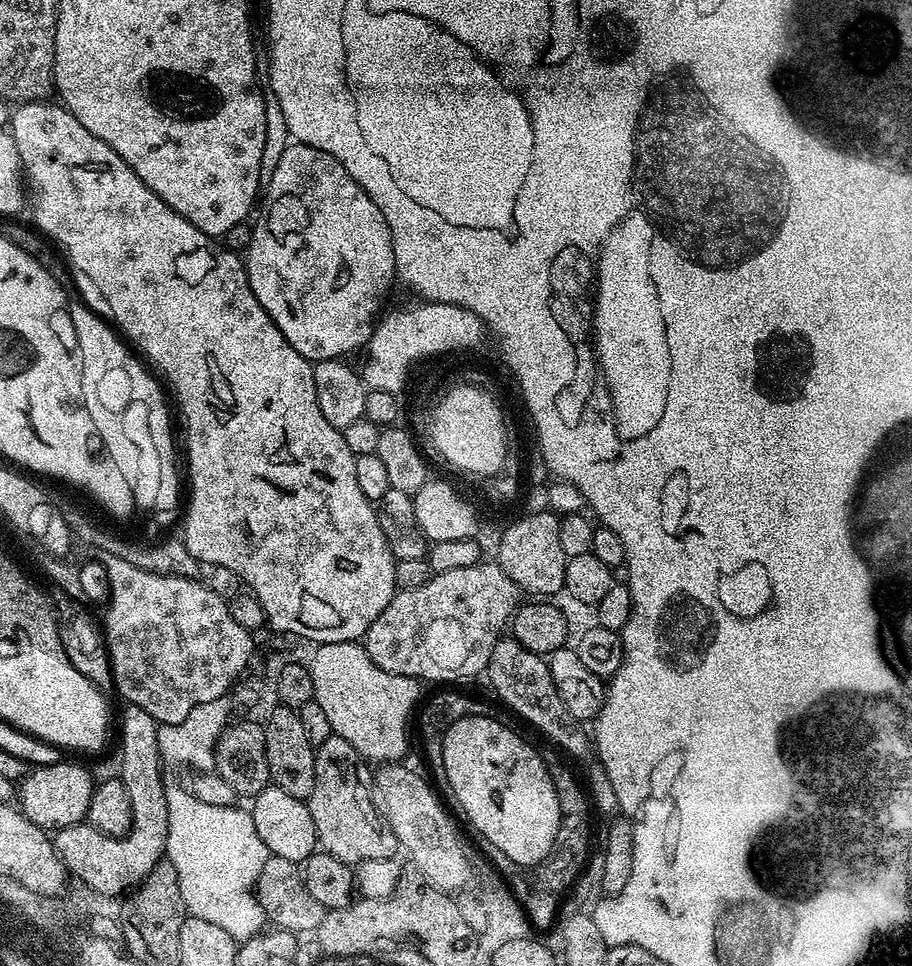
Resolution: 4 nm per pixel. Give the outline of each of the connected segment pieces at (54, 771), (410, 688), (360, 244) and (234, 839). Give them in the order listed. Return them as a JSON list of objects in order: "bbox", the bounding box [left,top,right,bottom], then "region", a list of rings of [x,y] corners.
[{"bbox":[18,764,94,830],"region":[[[46,764],[36,766],[18,784],[18,807],[24,817],[45,830],[65,828],[81,823],[92,805],[94,779],[80,764]]]},{"bbox":[310,642,421,761],"region":[[[356,642],[321,644],[315,651],[312,662],[310,661],[313,676],[313,694],[318,706],[322,706],[322,711],[326,713],[326,718],[330,718],[333,733],[346,738],[346,742],[350,742],[350,746],[354,746],[354,750],[358,750],[358,754],[365,761],[403,761],[405,759],[404,755],[408,752],[408,719],[411,716],[413,719],[414,709],[421,699],[421,681],[414,680],[411,676],[399,676],[382,670],[369,658],[364,647]]]},{"bbox":[246,142,397,362],"region":[[[295,142],[289,145],[277,158],[272,177],[267,177],[260,221],[251,225],[252,237],[246,249],[250,290],[298,354],[313,362],[339,360],[347,357],[347,352],[367,345],[381,315],[380,303],[391,290],[392,280],[394,284],[397,279],[390,226],[386,226],[382,210],[370,202],[366,190],[346,174],[335,158],[314,150],[314,146]]]},{"bbox":[164,783,270,942],"region":[[[169,783],[166,787],[166,810],[168,811],[168,837],[166,838],[164,850],[166,859],[172,863],[174,870],[178,870],[178,886],[182,890],[182,898],[184,899],[187,915],[203,918],[205,922],[210,922],[213,926],[226,930],[226,934],[230,934],[230,938],[234,938],[238,942],[249,940],[252,936],[257,936],[258,933],[265,931],[266,917],[256,897],[256,883],[258,882],[258,874],[262,874],[262,866],[270,853],[262,842],[262,838],[258,838],[258,830],[254,830],[254,818],[251,811],[244,809],[243,812],[240,806],[210,806],[209,803],[200,801],[187,787],[183,788],[180,784],[172,783]]]}]

